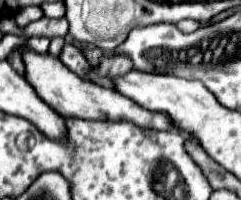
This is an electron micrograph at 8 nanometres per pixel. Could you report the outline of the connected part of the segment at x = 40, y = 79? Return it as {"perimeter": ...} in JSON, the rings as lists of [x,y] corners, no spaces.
{"perimeter":[[[24,50],[24,64],[26,64],[26,78],[38,92],[38,96],[54,108],[64,118],[82,118],[82,120],[108,120],[108,122],[132,122],[140,128],[154,130],[154,132],[170,132],[174,130],[172,118],[164,112],[152,112],[144,110],[142,106],[136,106],[136,102],[128,100],[116,90],[98,86],[90,80],[78,78],[74,72],[64,68],[64,64],[50,56],[50,54],[32,54],[30,50]]]}

